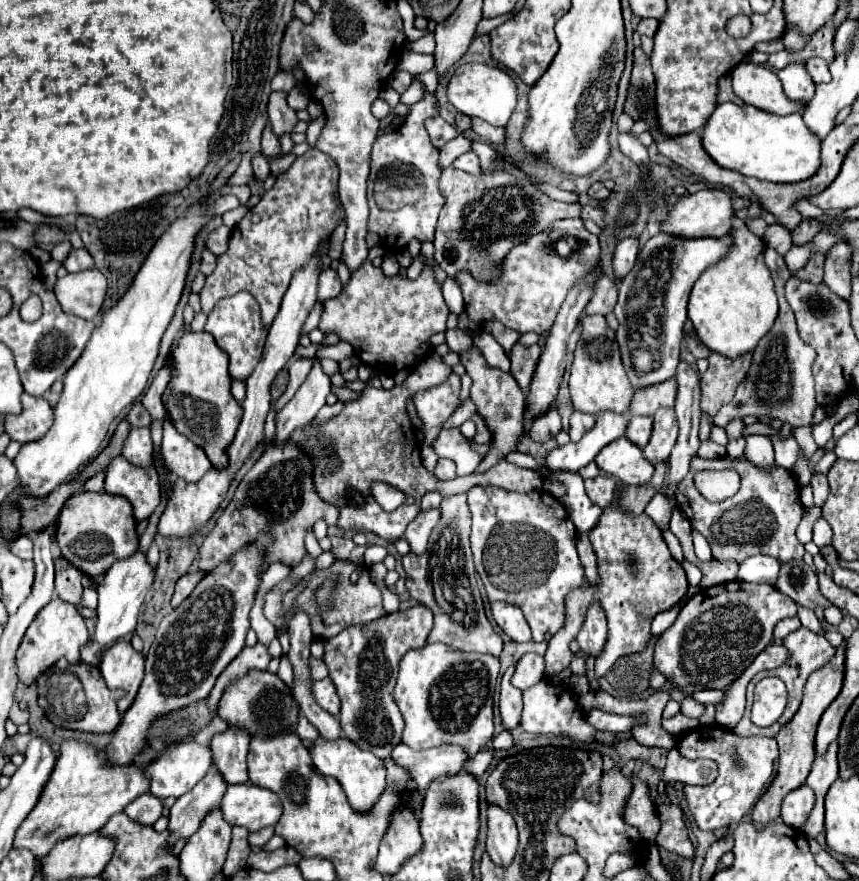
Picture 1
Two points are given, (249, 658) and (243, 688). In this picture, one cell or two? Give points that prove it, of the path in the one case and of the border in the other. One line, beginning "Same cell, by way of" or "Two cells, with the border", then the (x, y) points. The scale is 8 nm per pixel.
Two cells, with the border (216, 713), (224, 691), (234, 681), (241, 679), (248, 671), (267, 670)

